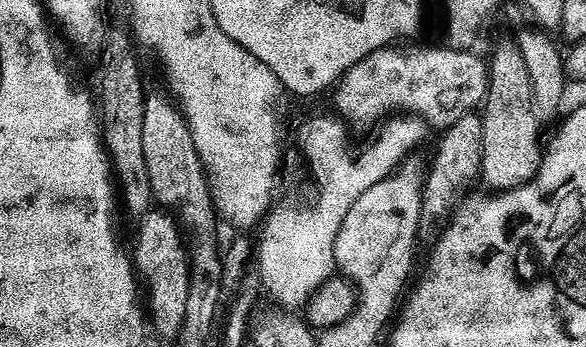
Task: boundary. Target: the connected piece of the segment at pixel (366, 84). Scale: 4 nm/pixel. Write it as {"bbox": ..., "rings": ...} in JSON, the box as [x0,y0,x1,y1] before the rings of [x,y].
{"bbox":[333,45,489,129],"rings":[[[388,45],[369,53],[369,57],[357,61],[357,65],[353,65],[339,78],[333,94],[335,94],[335,107],[339,110],[338,118],[344,124],[350,125],[352,128],[354,128],[353,126],[371,127],[375,122],[378,124],[395,112],[406,113],[416,119],[422,119],[428,128],[446,129],[453,125],[458,118],[472,112],[486,99],[489,67],[484,60],[482,63],[474,55],[476,53],[474,50],[456,49],[450,45],[444,45],[444,47],[399,47],[403,46]]]}

